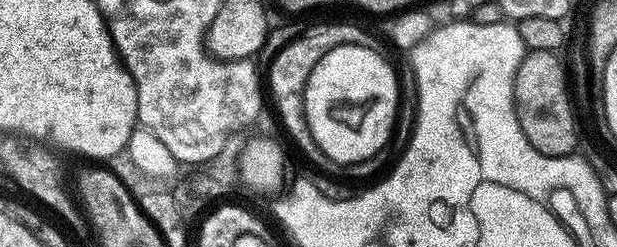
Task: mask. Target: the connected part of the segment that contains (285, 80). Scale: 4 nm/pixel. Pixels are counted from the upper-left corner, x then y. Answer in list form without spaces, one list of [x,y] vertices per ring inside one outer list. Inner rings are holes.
[[[335,20],[332,24],[311,24],[304,30],[303,36],[296,40],[291,40],[275,57],[271,60],[271,69],[265,72],[265,88],[269,93],[269,100],[275,103],[275,112],[279,115],[279,120],[283,123],[283,128],[295,139],[295,144],[323,170],[331,164],[330,158],[313,142],[313,134],[309,130],[309,122],[305,118],[305,86],[309,82],[309,74],[313,74],[313,66],[329,54],[337,46],[341,46],[339,36],[363,36],[363,40],[371,40],[375,34],[368,30],[363,24],[342,24]],[[271,91],[271,92],[270,92]]]

